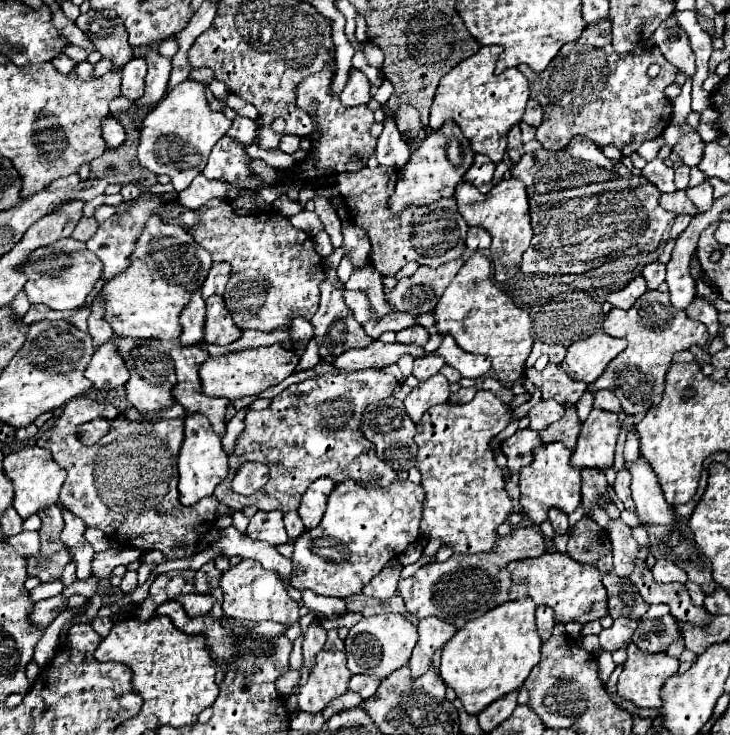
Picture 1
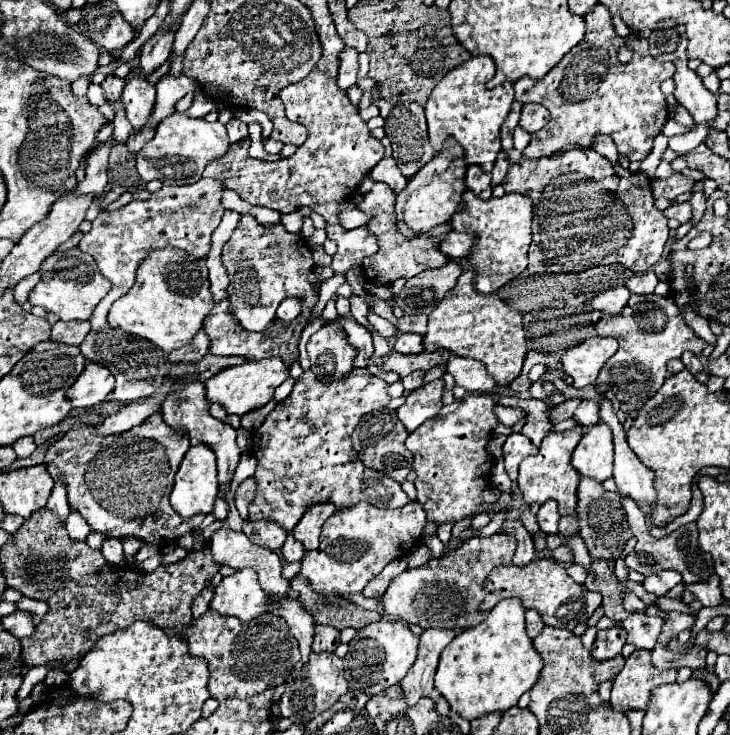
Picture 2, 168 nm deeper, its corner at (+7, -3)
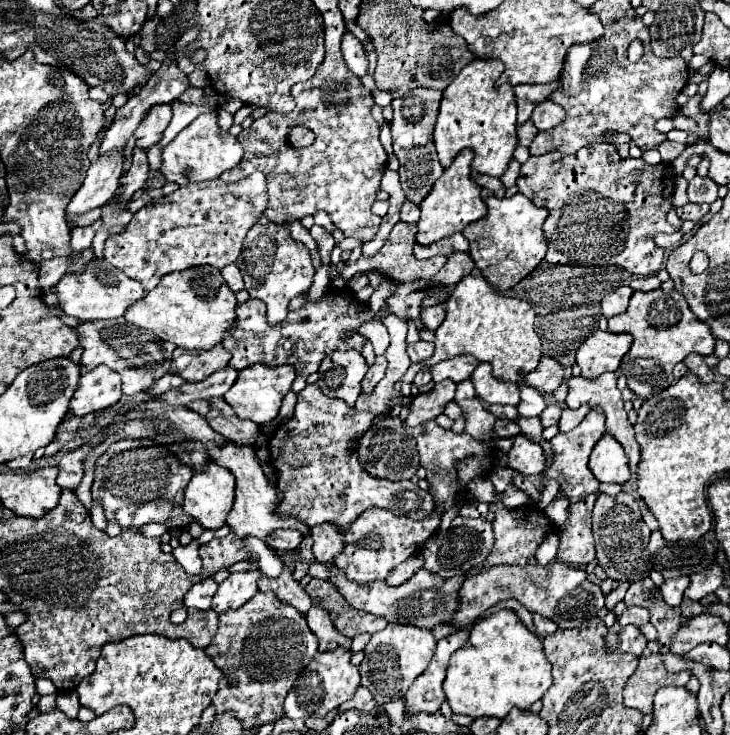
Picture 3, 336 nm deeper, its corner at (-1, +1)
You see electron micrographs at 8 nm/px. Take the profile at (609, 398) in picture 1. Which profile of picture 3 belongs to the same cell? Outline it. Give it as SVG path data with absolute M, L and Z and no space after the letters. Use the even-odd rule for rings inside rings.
M580 406L580 408L576 408L576 410L566 408L566 410L562 412L562 416L560 416L560 422L558 422L560 432L568 432L568 430L576 428L578 422L580 422L580 420L590 412L590 410L592 410L590 406Z

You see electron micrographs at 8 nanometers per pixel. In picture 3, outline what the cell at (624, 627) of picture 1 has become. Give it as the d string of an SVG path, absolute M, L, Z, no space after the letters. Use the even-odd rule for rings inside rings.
M618 622L608 628L604 642L608 652L630 652L636 656L640 656L646 646L646 638L636 626L620 626Z

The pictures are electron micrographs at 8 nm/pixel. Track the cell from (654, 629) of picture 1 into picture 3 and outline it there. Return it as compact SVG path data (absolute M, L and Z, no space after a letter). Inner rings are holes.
M630 606L624 610L624 614L618 618L622 626L626 624L634 624L634 626L644 626L650 622L650 612L646 608L640 608L640 606Z

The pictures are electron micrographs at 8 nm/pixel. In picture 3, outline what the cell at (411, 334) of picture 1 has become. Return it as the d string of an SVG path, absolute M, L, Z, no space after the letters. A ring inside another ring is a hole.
M418 340L416 344L410 344L406 348L408 356L412 362L420 362L420 360L426 360L434 354L434 344L432 342L424 342L424 340Z

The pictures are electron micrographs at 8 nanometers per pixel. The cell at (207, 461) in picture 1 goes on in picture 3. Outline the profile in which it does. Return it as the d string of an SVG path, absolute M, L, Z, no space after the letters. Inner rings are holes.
M208 460L202 472L196 472L184 488L184 512L204 528L220 528L226 522L234 502L232 472Z

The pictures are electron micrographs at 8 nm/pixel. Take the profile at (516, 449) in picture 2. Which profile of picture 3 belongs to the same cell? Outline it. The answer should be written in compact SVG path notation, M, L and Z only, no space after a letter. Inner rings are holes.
M524 434L514 438L514 446L508 452L508 466L524 476L536 476L546 468L544 450L540 444L530 442Z

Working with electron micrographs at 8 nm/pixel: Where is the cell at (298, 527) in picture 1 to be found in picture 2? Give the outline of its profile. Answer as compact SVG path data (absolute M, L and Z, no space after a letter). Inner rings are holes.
M288 534L284 546L282 546L282 558L286 562L300 562L304 556L304 546L300 546L300 542L296 542L296 538L292 534Z

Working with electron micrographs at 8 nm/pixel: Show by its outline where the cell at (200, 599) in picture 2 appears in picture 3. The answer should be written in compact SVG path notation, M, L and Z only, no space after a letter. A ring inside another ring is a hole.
M206 578L206 580L194 584L188 590L188 594L184 598L184 604L192 606L192 608L198 608L198 610L208 610L210 608L210 598L214 596L216 588L218 588L218 584L214 582L214 578Z

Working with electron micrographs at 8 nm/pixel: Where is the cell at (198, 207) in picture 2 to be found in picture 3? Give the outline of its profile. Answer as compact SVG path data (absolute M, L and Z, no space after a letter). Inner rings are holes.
M254 172L252 176L246 176L238 182L224 182L220 178L188 184L178 188L176 192L160 198L158 202L152 202L138 212L134 212L130 224L124 232L112 234L106 238L104 246L104 258L118 270L122 270L126 276L132 276L138 280L146 290L152 290L160 278L174 270L184 270L190 266L202 266L210 264L216 268L224 268L232 264L242 250L242 240L246 232L258 222L264 208L268 204L266 198L266 178L260 172Z

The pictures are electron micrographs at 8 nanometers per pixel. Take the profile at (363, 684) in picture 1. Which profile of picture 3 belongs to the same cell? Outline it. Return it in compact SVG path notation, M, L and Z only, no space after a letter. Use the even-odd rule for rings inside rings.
M360 686L360 688L356 690L354 698L348 700L348 702L344 702L344 706L340 706L340 712L352 710L352 708L354 708L354 710L360 710L360 712L370 712L374 706L376 706L376 702L374 702L370 690L364 688L364 686Z

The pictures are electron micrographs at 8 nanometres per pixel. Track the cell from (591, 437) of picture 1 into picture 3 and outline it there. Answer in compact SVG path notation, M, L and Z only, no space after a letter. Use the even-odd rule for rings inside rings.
M604 434L600 442L596 442L588 468L600 482L626 482L630 478L630 468L628 468L628 456L620 442L612 438L612 434Z

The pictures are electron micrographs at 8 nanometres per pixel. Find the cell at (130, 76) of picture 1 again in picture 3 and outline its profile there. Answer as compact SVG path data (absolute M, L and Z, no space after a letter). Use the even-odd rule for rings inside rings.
M170 104L152 106L152 110L148 110L148 114L142 118L138 130L134 132L136 146L138 148L150 148L152 144L156 144L164 132L164 128L170 124L170 118L172 118L172 106Z

